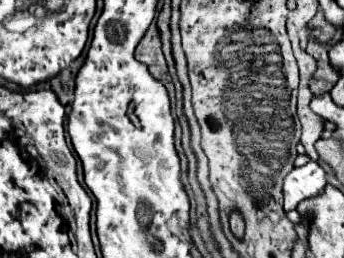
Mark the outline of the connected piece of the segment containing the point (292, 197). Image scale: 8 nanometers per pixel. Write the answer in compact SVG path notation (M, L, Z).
M309 162L301 168L293 168L283 184L285 210L295 210L301 200L317 196L327 186L325 172L317 162Z

